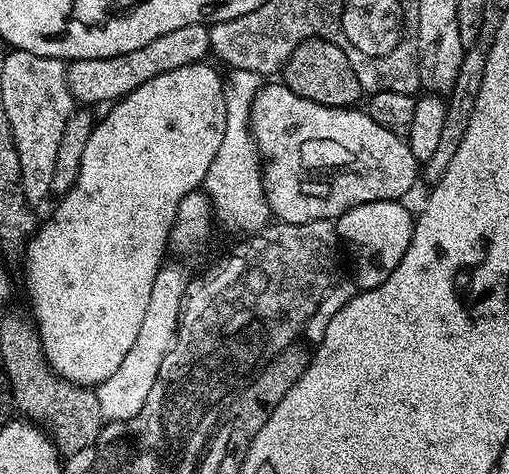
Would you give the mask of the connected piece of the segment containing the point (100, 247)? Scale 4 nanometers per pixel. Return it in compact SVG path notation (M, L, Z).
M207 61L186 64L186 68L174 68L174 72L162 72L162 76L154 76L154 80L146 80L134 92L111 107L112 110L104 119L100 118L90 132L90 140L86 140L86 148L82 148L82 160L78 168L76 183L63 195L64 198L56 206L56 215L48 223L41 225L28 242L23 255L24 286L28 289L28 302L32 305L30 317L36 323L36 331L40 333L42 348L46 360L66 380L78 382L81 386L95 387L106 380L122 364L126 352L134 344L138 331L142 328L142 319L150 301L150 287L154 285L154 276L165 265L164 253L170 250L172 226L178 216L179 205L188 193L199 191L204 185L206 172L210 172L210 164L222 144L222 135L226 133L226 96L224 95L224 78Z

